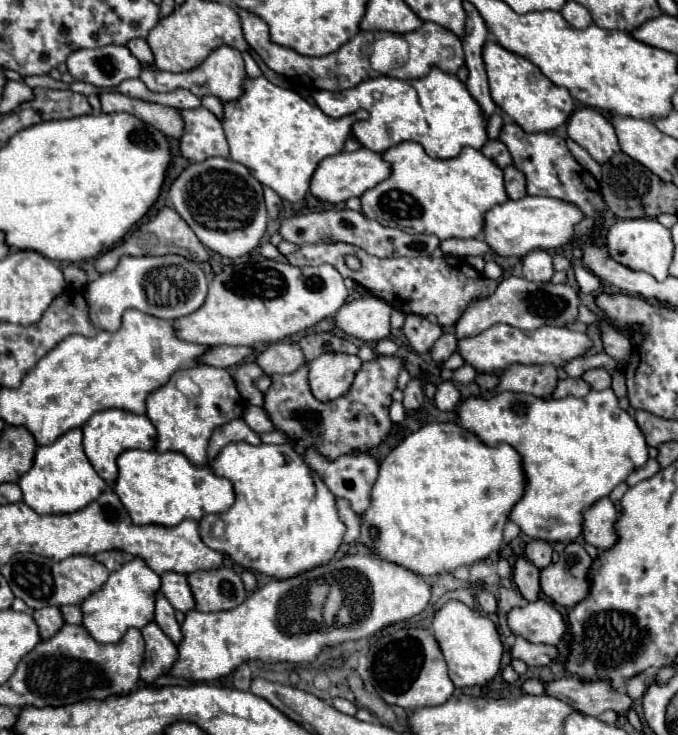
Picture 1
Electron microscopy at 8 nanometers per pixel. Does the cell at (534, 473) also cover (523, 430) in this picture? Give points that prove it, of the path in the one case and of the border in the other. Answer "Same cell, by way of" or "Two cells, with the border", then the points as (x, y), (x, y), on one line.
Same cell, by way of (531, 469)

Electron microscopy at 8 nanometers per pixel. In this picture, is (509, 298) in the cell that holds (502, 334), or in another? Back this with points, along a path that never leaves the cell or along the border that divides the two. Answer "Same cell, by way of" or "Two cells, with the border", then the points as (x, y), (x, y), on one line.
Two cells, with the border (458, 338), (478, 335), (485, 329), (499, 323), (512, 325), (525, 331), (532, 331), (543, 325), (552, 325), (560, 328), (566, 327)

